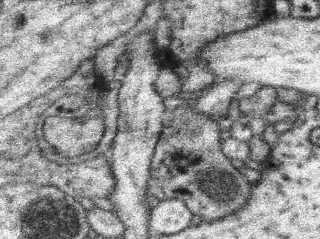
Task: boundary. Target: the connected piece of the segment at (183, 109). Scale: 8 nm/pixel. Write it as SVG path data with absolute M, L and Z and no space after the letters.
M186 102L168 111L165 130L152 162L147 204L153 208L162 201L180 199L194 215L210 222L235 214L245 207L250 195L253 195L253 183L227 159L222 149L224 135L213 117L187 107Z

